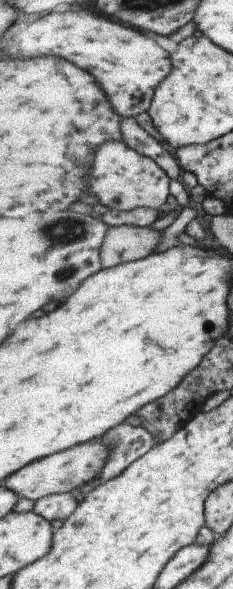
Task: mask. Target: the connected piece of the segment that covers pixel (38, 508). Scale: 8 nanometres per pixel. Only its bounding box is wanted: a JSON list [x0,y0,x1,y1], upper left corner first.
[33,492,80,523]

